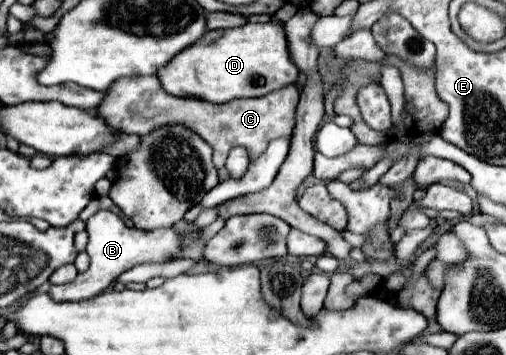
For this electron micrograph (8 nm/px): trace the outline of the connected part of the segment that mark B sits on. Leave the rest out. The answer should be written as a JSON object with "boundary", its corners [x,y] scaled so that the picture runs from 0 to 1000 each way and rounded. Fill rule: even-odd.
{"boundary":[[[194,594],[190,606],[182,606],[170,623],[170,651],[178,662],[178,679],[170,696],[170,713],[178,718],[178,752],[174,752],[174,763],[154,769],[154,780],[142,797],[103,803],[99,831],[111,848],[166,848],[186,831],[198,831],[245,763],[253,763],[277,741],[324,741],[336,724],[344,724],[360,690],[360,668],[348,656],[344,639],[304,645],[304,651],[257,645],[221,594]]]}

